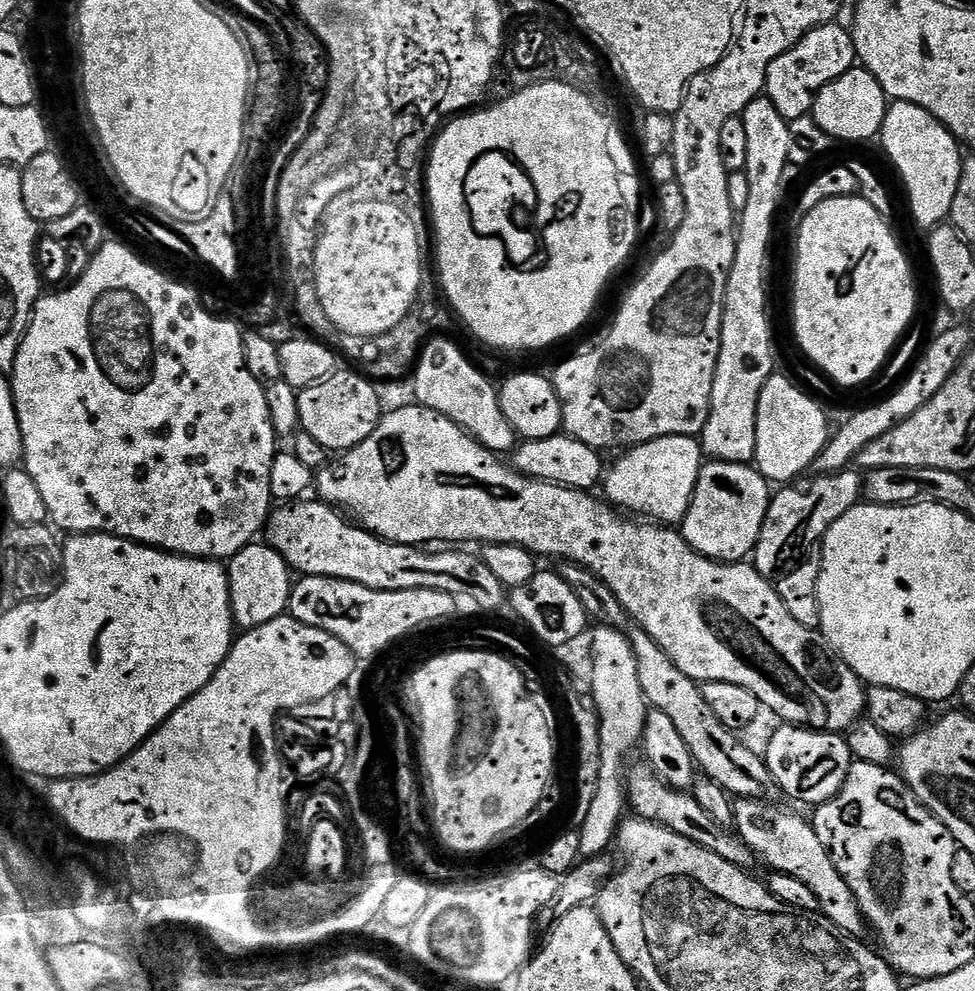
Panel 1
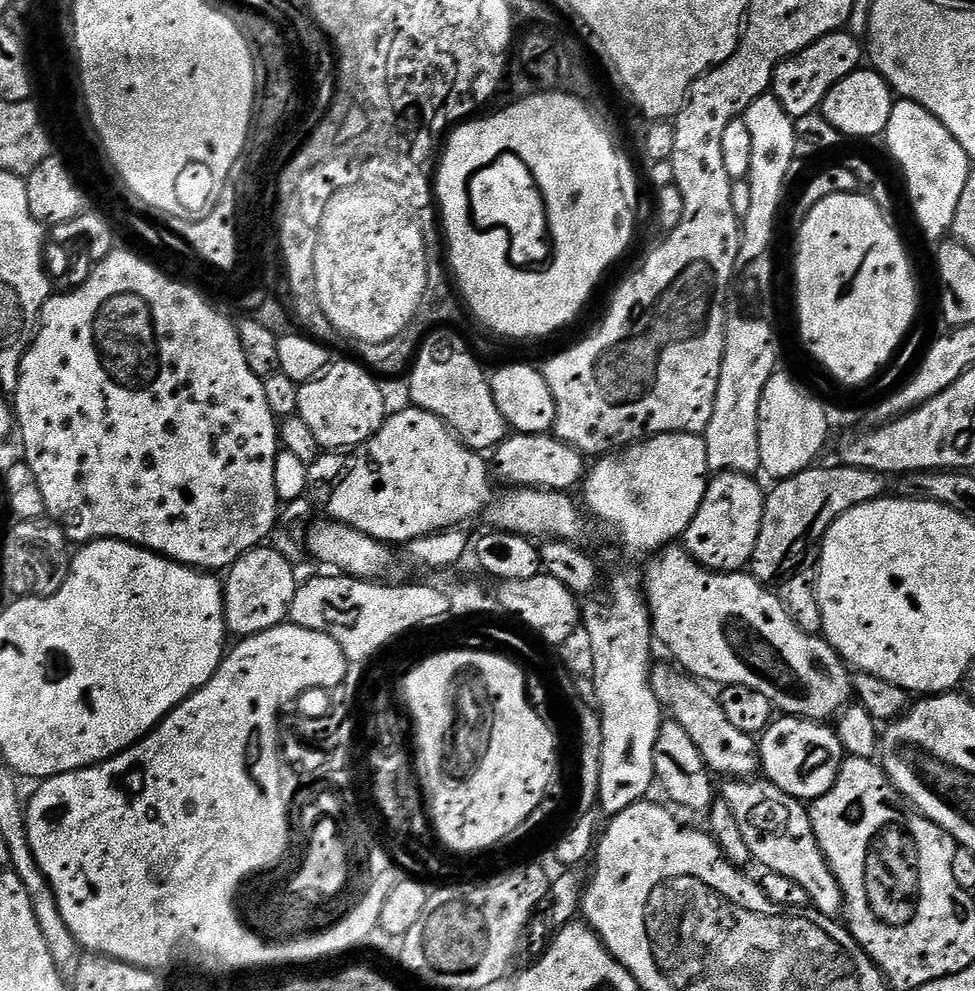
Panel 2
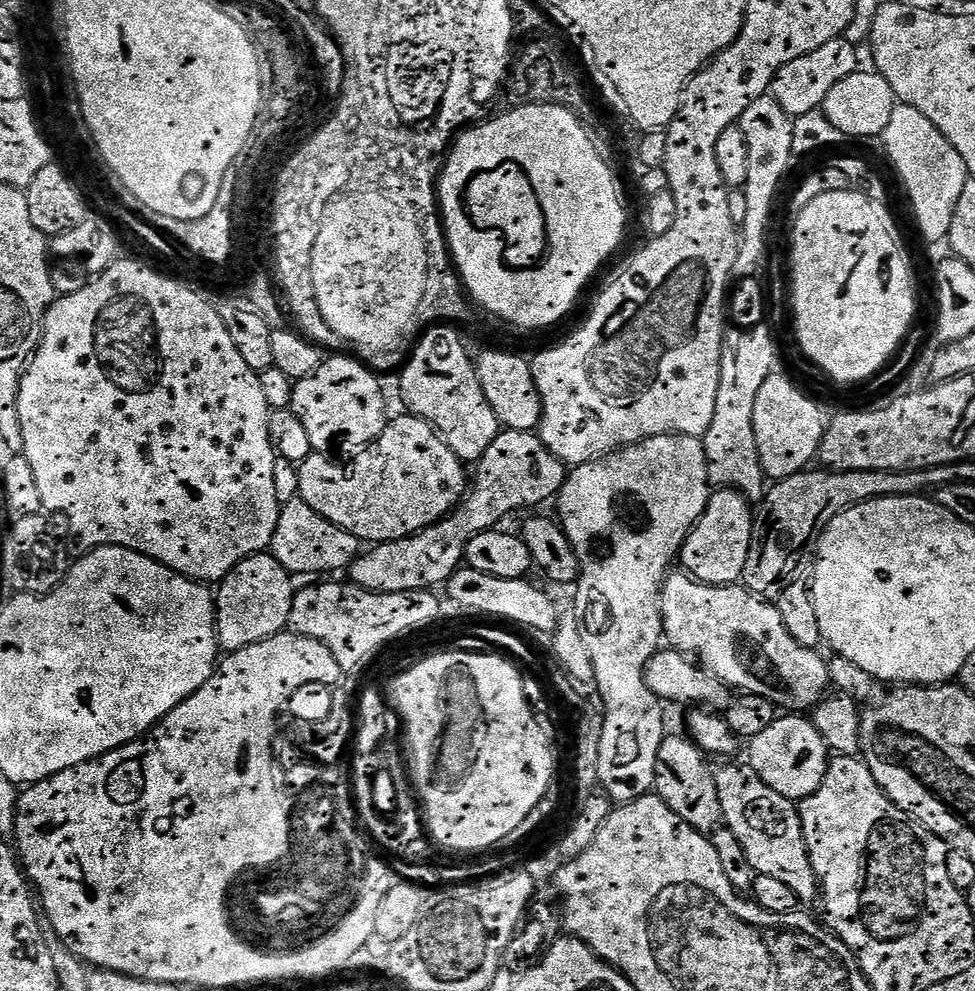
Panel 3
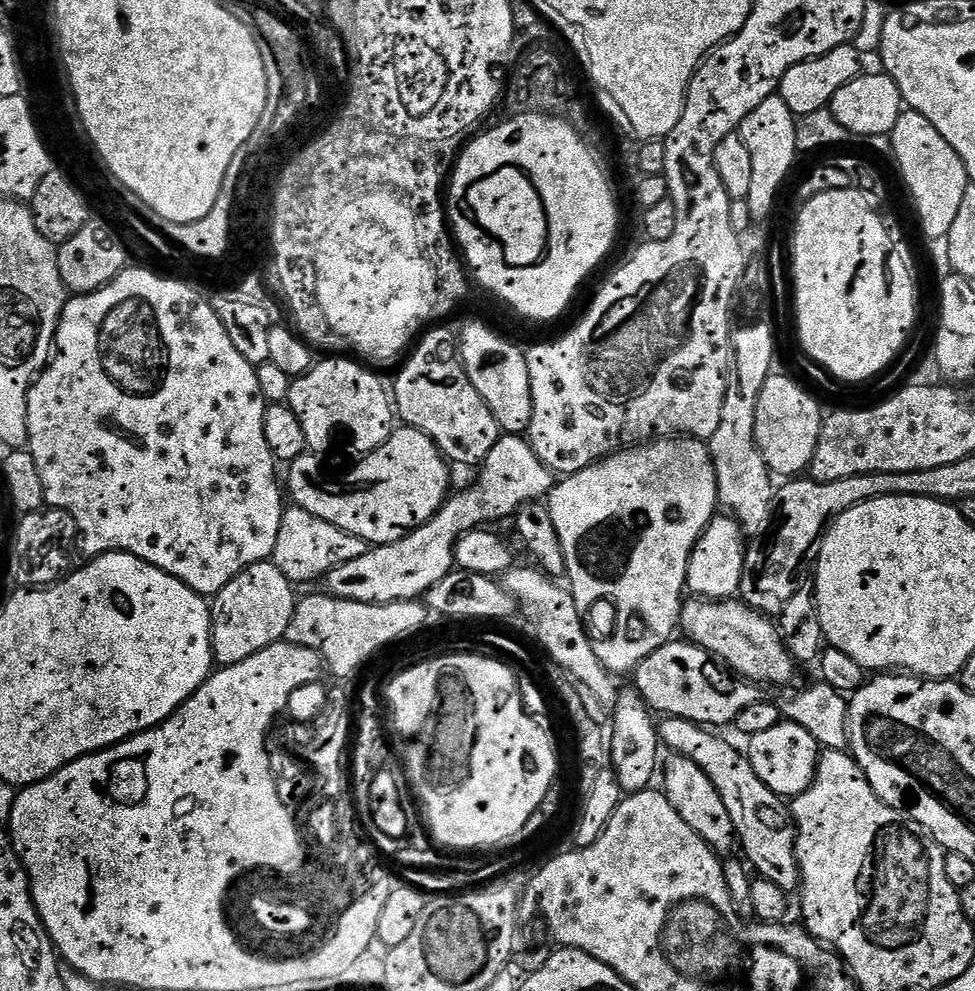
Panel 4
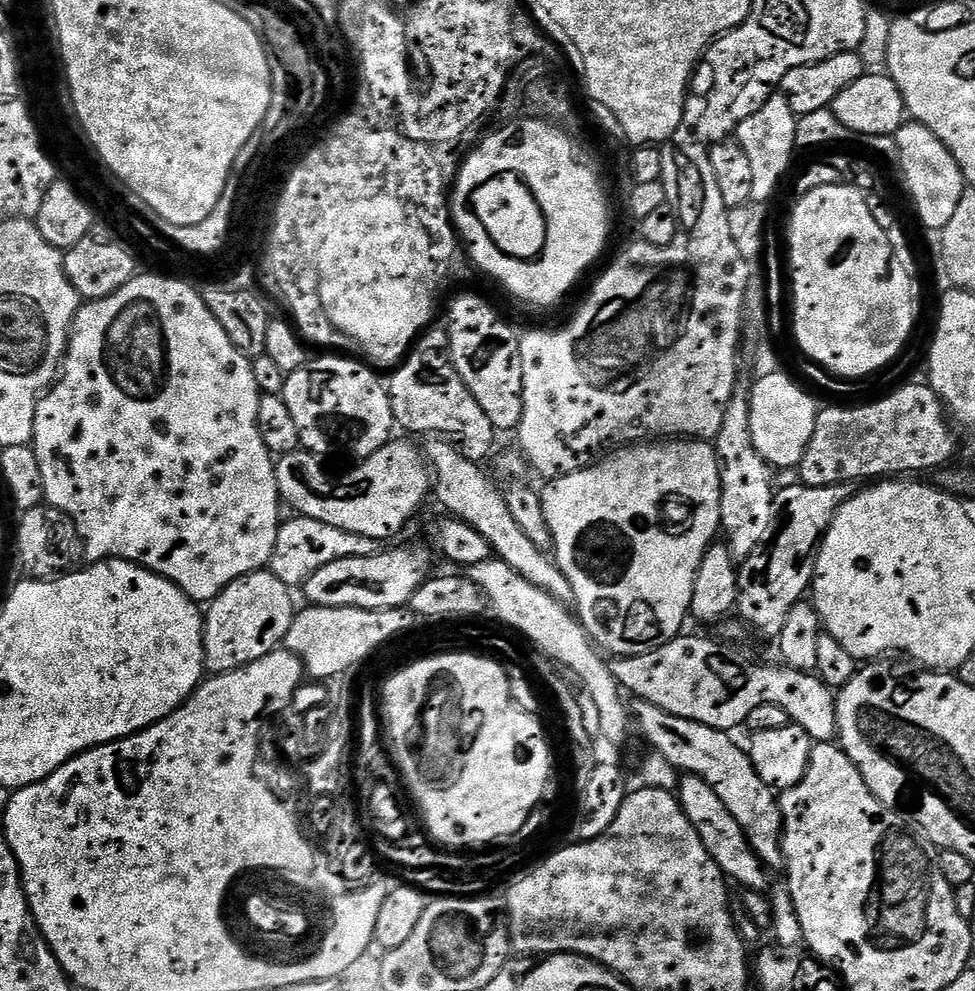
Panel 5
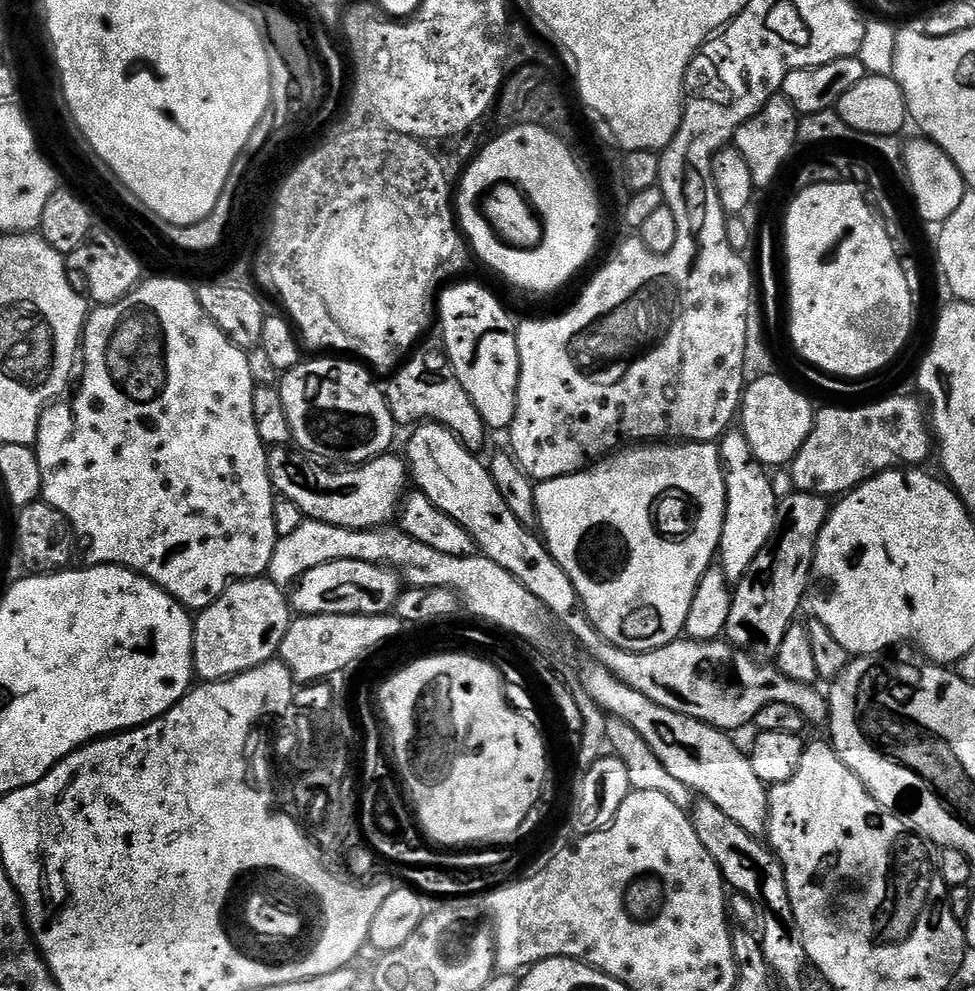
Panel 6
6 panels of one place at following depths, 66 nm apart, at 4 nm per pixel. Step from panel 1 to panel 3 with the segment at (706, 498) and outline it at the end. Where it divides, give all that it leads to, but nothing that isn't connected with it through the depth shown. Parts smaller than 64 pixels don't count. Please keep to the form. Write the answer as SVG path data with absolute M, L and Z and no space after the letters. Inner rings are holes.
M732 488L713 491L708 497L706 510L690 530L678 557L683 571L701 584L740 584L754 547L752 540L752 508L747 496Z

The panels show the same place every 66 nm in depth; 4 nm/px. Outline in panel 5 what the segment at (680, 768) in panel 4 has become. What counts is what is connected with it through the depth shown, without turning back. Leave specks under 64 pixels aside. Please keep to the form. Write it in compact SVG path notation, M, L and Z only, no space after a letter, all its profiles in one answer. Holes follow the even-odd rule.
M684 774L678 780L678 799L681 810L694 826L698 838L702 838L702 846L706 846L706 850L714 858L714 862L720 867L720 871L724 873L725 877L729 881L737 880L744 890L770 893L772 904L770 932L776 935L777 942L781 944L779 947L781 949L801 947L804 944L802 926L798 922L798 914L794 910L794 902L790 898L787 887L780 886L773 892L770 891L773 873L767 864L760 861L760 856L750 846L742 826L738 826L734 814L730 814L730 810L726 810L726 802L722 802L722 798L718 798L715 787L707 784L700 776Z

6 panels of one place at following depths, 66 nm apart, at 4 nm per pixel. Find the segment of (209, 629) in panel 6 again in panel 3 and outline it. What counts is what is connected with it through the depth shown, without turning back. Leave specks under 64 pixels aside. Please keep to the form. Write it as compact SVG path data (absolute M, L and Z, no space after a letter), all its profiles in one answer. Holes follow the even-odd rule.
M267 551L247 556L214 592L216 601L216 638L225 653L237 652L254 642L276 636L288 628L294 595L293 577Z

